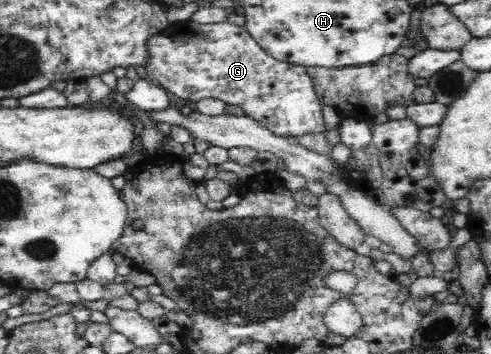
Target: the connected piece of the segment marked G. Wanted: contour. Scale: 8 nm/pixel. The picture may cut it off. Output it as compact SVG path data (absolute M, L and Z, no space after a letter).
M190 19L186 22L171 23L163 34L149 40L149 62L145 64L147 81L157 82L168 94L197 103L213 98L225 105L235 105L243 109L245 115L268 128L273 134L286 139L311 133L325 132L321 101L317 97L312 79L305 66L280 62L265 53L261 46L249 35L244 26L231 22L197 24Z

